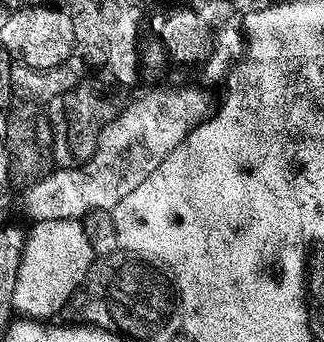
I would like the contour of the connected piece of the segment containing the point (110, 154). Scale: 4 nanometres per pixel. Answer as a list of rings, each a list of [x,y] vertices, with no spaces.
[[[159,88],[156,92],[137,97],[128,108],[120,112],[118,109],[112,115],[110,122],[101,130],[101,138],[97,138],[93,154],[81,167],[56,167],[48,176],[41,178],[41,182],[22,189],[24,214],[28,216],[28,221],[40,224],[54,220],[82,221],[83,216],[93,210],[115,208],[121,198],[137,190],[137,186],[141,186],[141,182],[145,182],[145,178],[149,178],[149,174],[153,174],[153,170],[157,170],[157,166],[161,166],[161,162],[165,162],[165,158],[173,154],[173,150],[177,150],[187,135],[208,119],[212,112],[211,100],[203,88]]]

